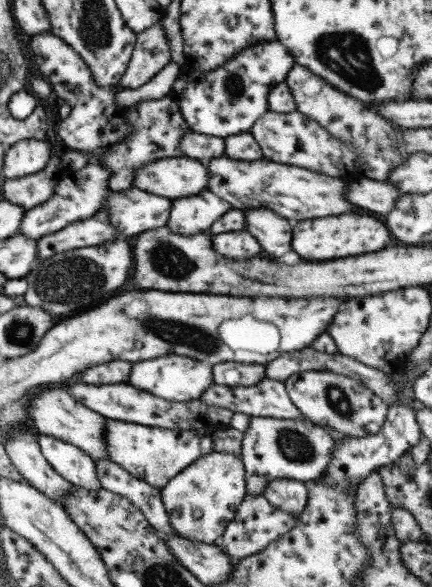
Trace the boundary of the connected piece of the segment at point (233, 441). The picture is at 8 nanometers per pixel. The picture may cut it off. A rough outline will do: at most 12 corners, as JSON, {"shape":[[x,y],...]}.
{"shape":[[109,420],[110,461],[162,489],[197,459],[244,434]]}

